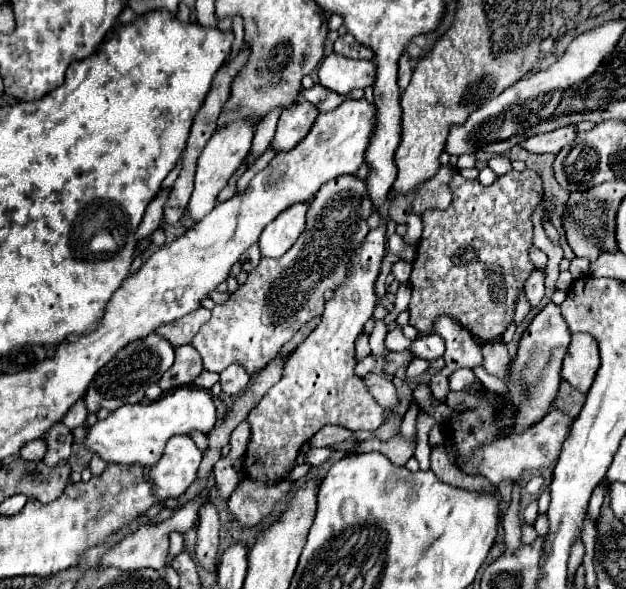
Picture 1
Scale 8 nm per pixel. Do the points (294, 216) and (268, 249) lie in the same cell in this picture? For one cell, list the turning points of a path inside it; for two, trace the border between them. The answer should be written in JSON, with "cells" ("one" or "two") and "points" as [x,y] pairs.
{"cells":"one","points":[[279,230]]}

